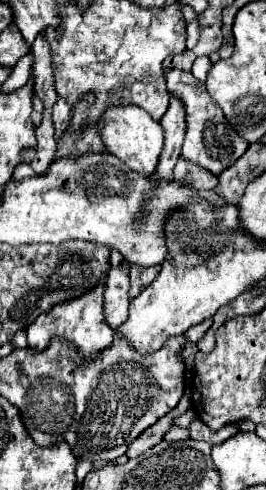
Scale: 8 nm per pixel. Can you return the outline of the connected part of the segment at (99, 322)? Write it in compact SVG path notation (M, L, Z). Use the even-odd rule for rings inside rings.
M107 277L99 279L99 283L89 289L87 293L83 293L81 297L75 297L71 301L59 303L55 305L49 313L41 313L29 327L27 327L27 341L29 347L37 353L41 349L45 349L45 345L49 343L49 339L53 335L59 335L71 343L77 343L77 347L85 353L85 355L93 355L103 347L109 347L113 343L113 329L107 325L105 321L105 313L103 313L103 293L105 293L105 281Z

